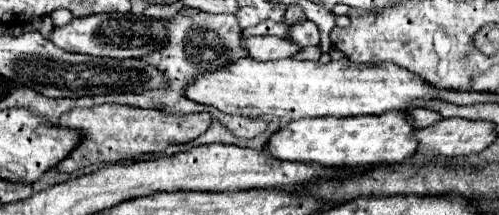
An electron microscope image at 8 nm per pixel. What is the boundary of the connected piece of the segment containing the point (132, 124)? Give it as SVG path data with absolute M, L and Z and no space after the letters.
M103 104L95 108L75 108L59 118L61 126L81 126L85 130L85 138L81 144L63 160L59 162L59 172L75 172L79 168L91 164L119 164L127 158L135 158L139 154L149 152L163 152L172 144L187 144L201 136L209 124L211 116L201 114L185 114L185 116L171 116L161 110L145 110L145 108L131 108L121 104Z

